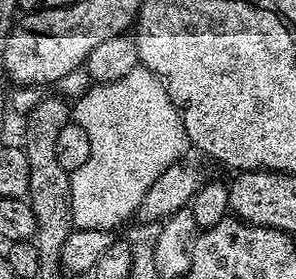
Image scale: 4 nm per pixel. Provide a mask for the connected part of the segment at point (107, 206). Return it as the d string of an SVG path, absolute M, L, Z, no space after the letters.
M139 65L128 77L91 86L72 107L73 122L88 133L92 153L80 169L70 172L70 218L77 230L102 230L113 232L126 218L133 216L149 187L160 177L166 167L183 158L188 151L186 130L178 116L178 110L168 97L166 84L157 75Z

